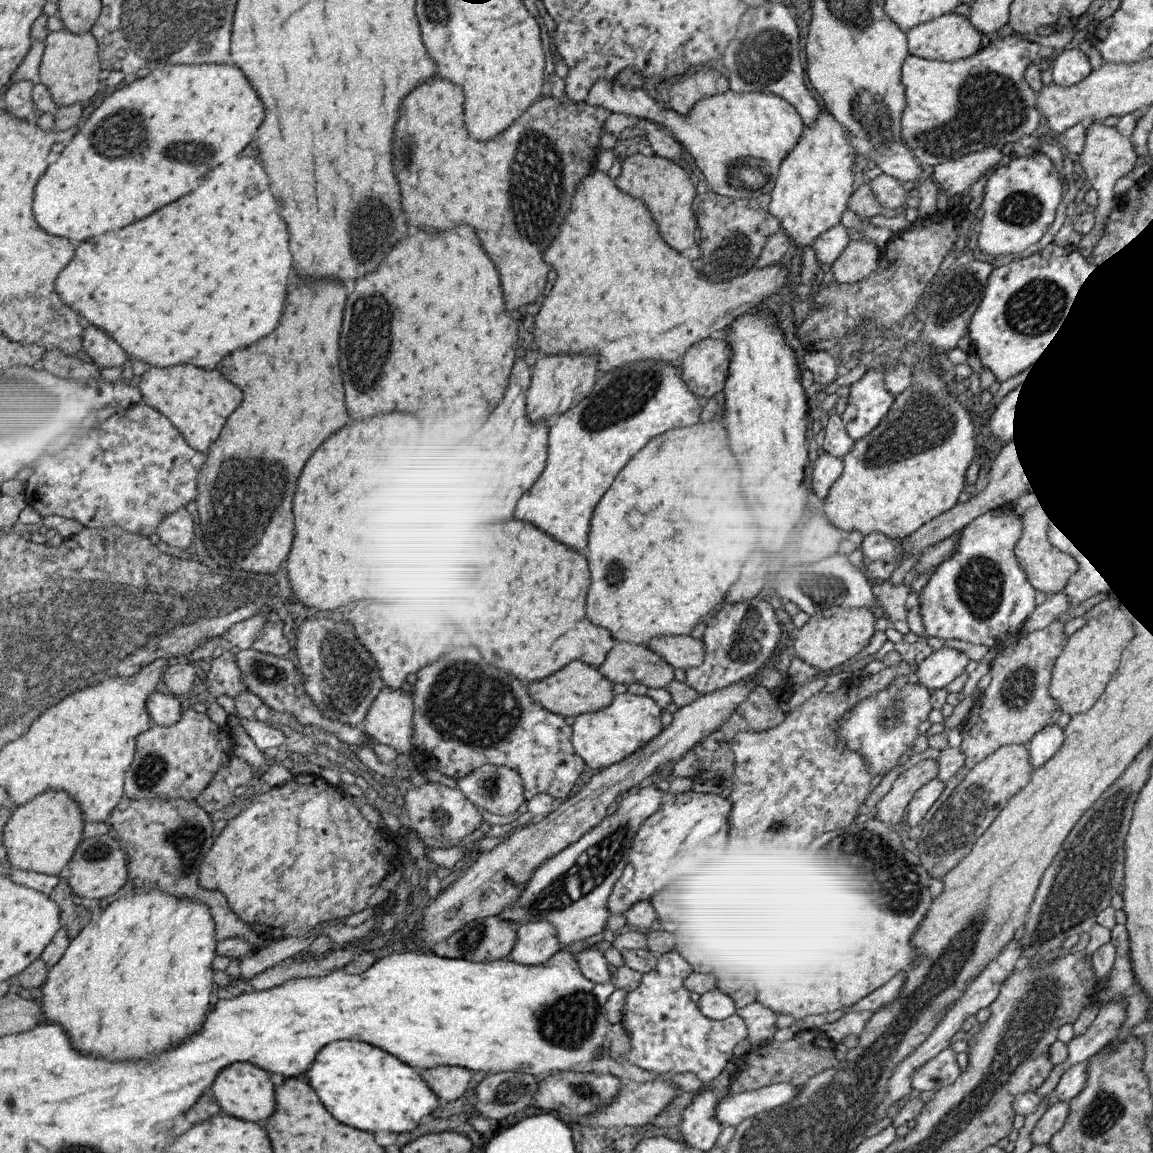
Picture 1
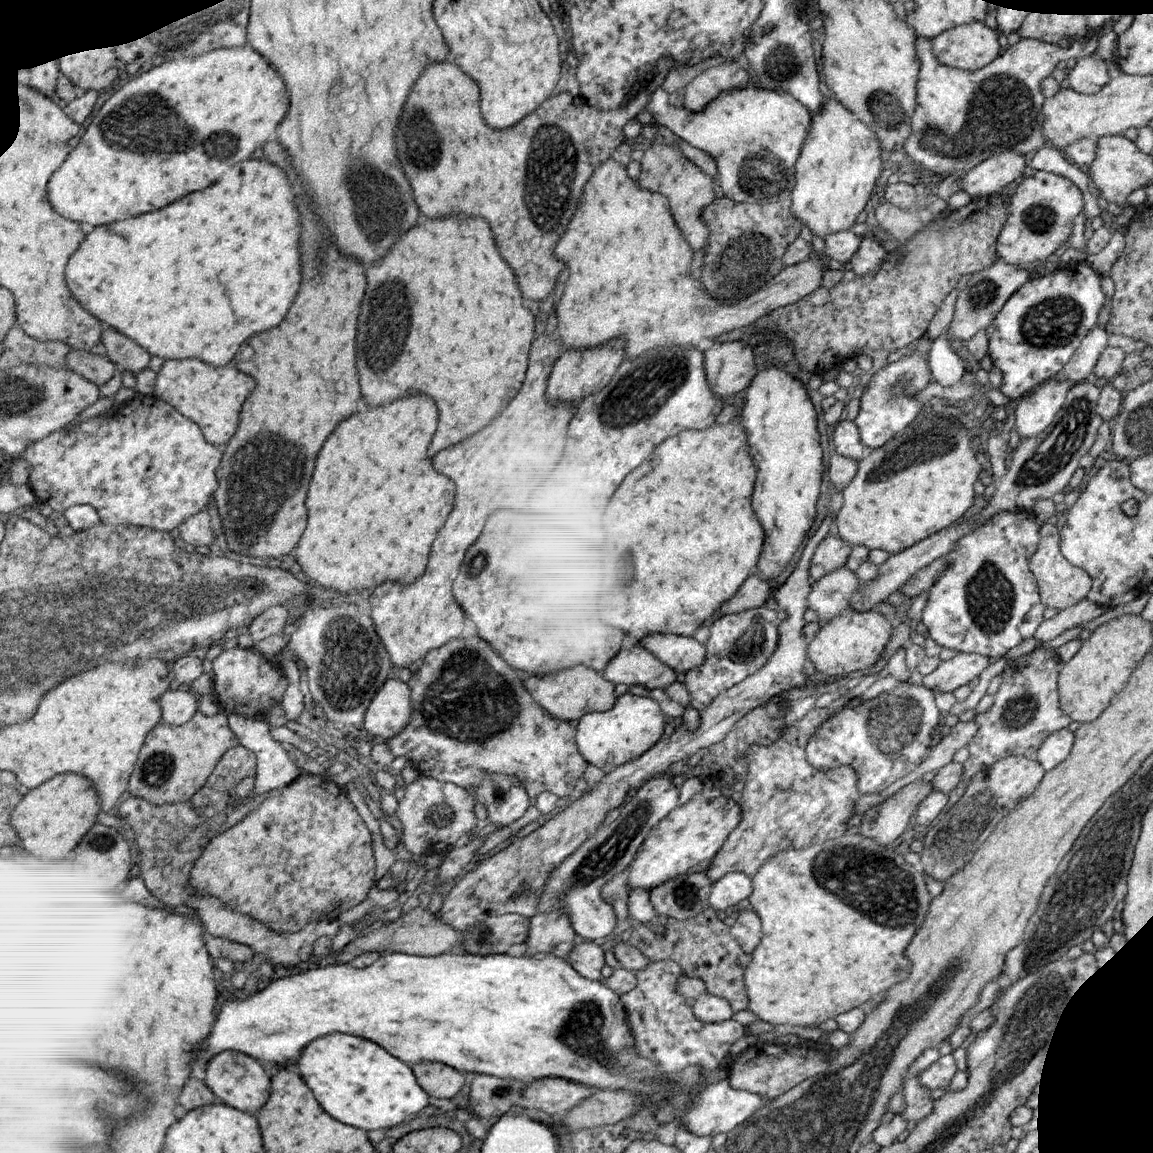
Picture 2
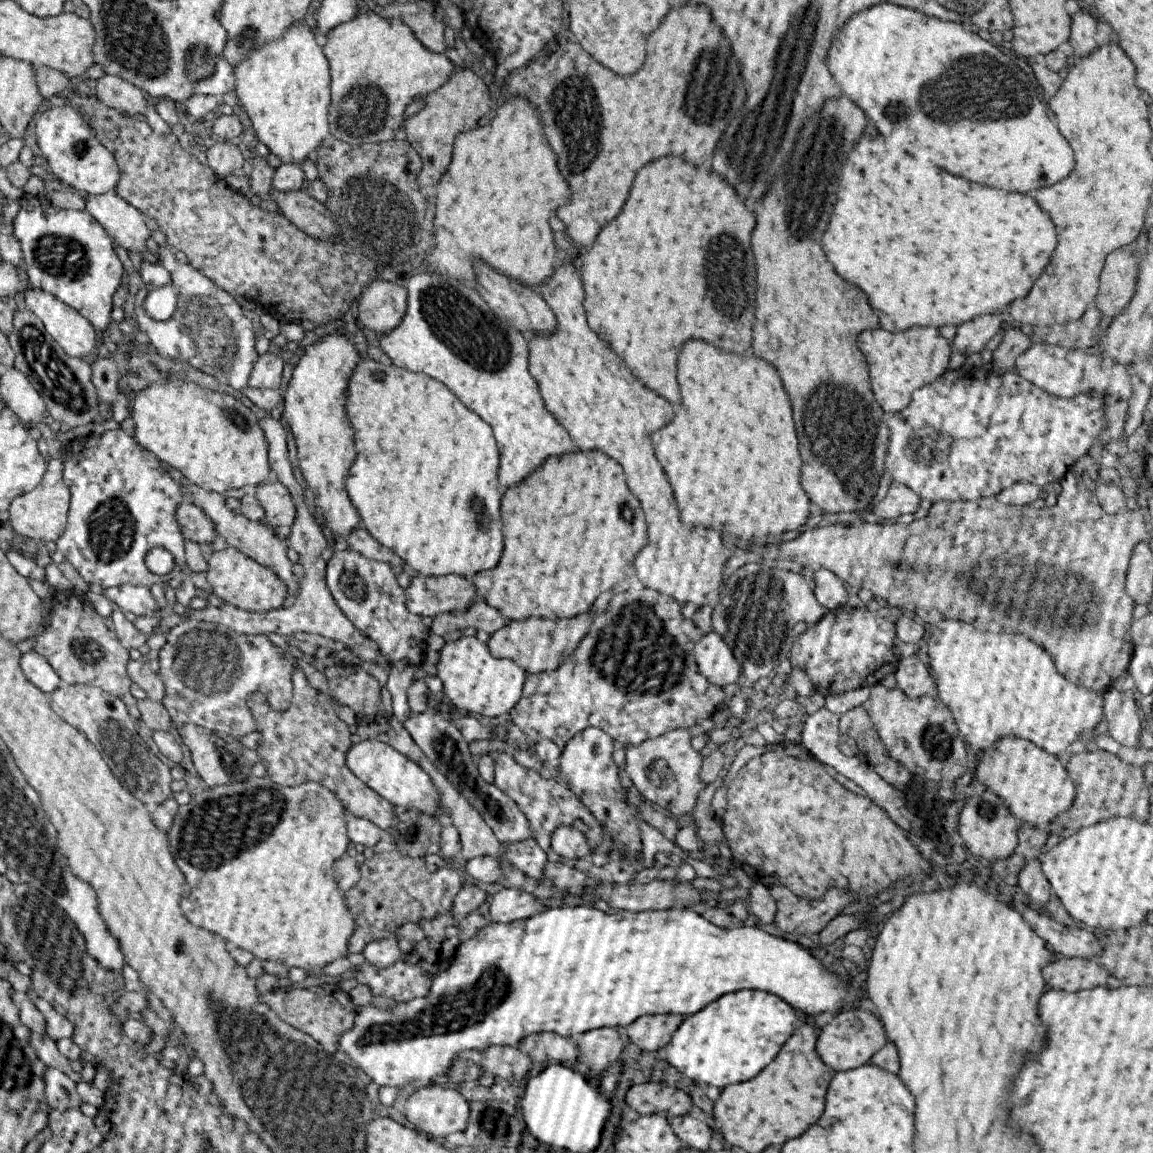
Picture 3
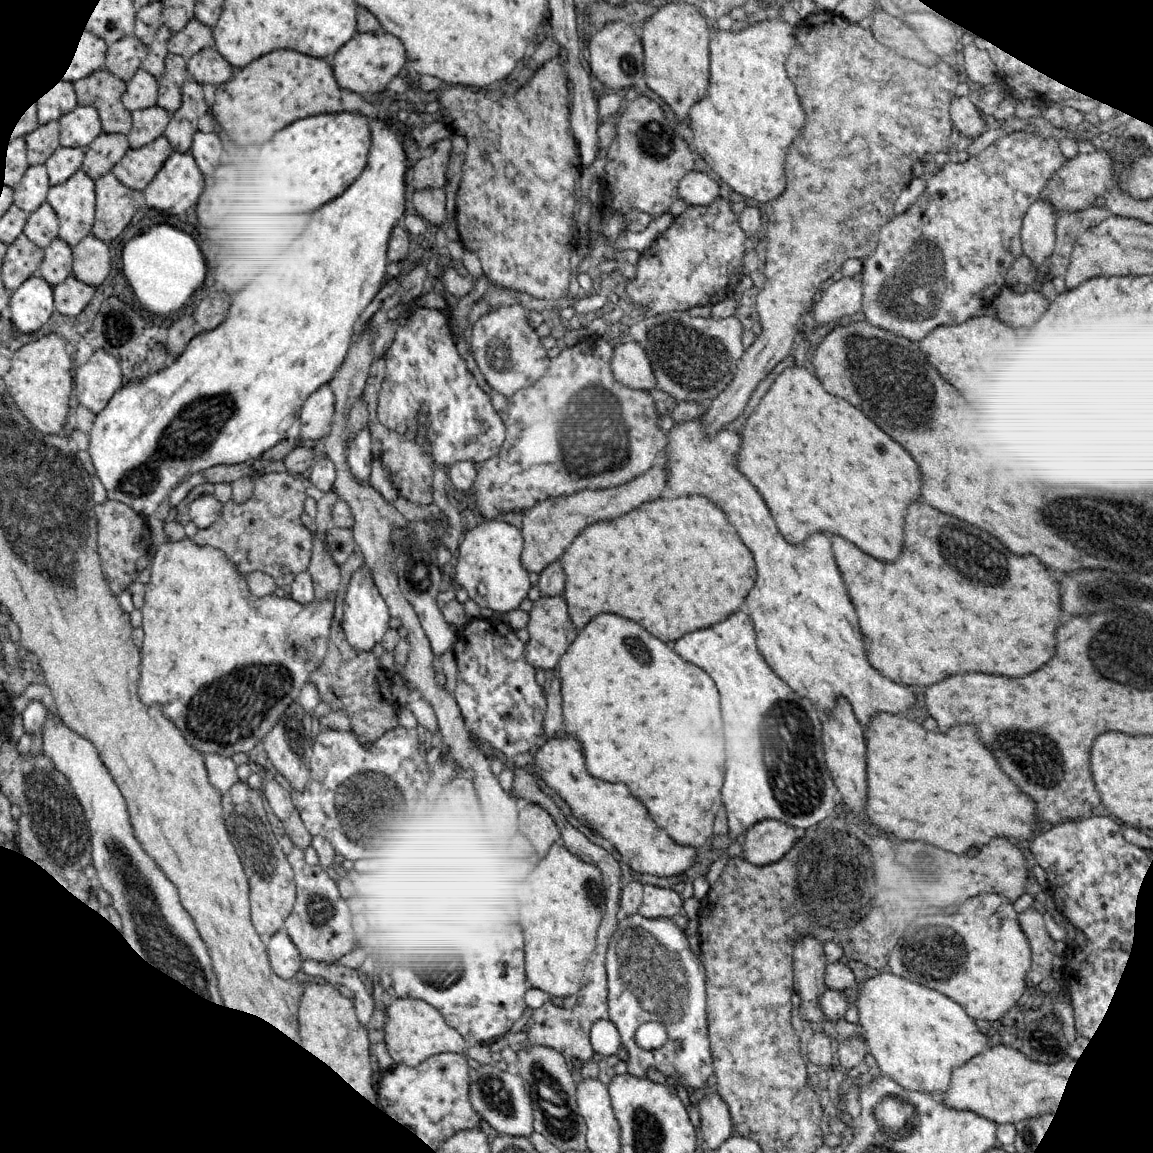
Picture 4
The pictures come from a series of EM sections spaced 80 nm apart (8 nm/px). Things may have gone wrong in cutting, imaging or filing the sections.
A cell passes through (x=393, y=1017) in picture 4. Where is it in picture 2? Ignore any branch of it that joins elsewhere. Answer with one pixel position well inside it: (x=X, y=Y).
(x=1060, y=585)

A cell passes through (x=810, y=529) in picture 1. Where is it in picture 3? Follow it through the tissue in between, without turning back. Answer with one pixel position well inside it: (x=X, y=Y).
(x=279, y=510)

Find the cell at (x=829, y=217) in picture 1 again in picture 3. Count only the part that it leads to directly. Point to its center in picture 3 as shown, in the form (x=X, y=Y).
(x=285, y=85)

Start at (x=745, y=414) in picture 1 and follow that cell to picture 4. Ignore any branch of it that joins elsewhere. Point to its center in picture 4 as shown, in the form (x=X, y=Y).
(x=609, y=809)

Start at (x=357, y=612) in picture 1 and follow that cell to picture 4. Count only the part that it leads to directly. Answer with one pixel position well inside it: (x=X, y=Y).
(x=804, y=625)

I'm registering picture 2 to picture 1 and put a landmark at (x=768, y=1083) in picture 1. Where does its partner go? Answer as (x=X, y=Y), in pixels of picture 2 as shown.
(x=765, y=1089)

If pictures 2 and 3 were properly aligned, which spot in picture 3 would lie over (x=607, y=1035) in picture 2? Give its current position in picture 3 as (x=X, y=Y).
(x=479, y=983)

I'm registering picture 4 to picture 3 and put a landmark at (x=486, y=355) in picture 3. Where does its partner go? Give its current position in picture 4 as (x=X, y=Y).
(x=775, y=719)

